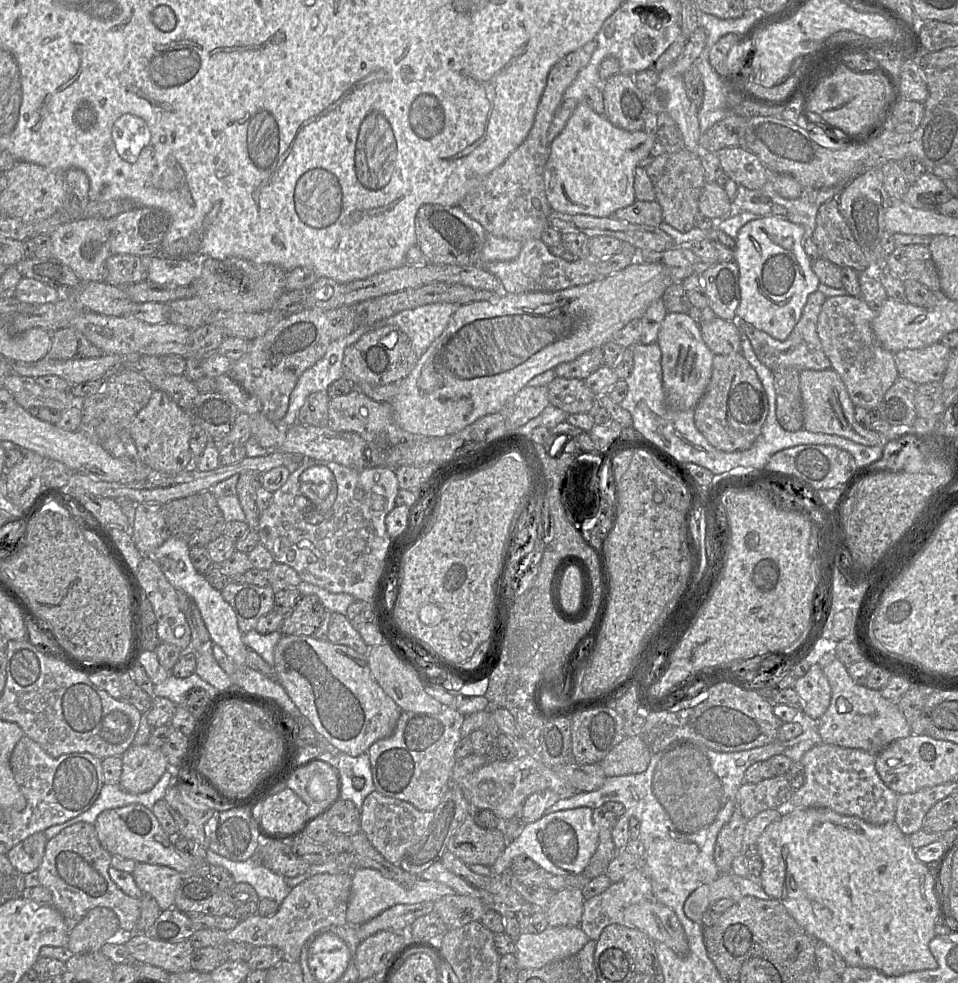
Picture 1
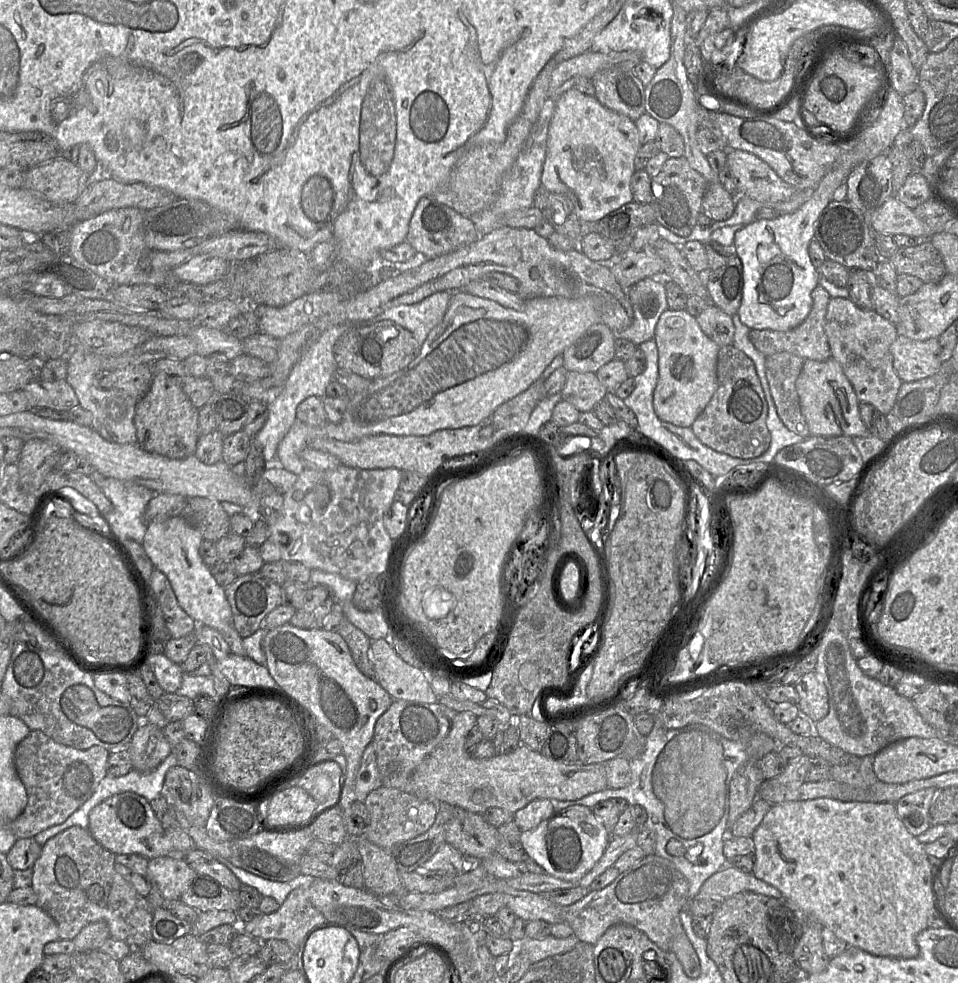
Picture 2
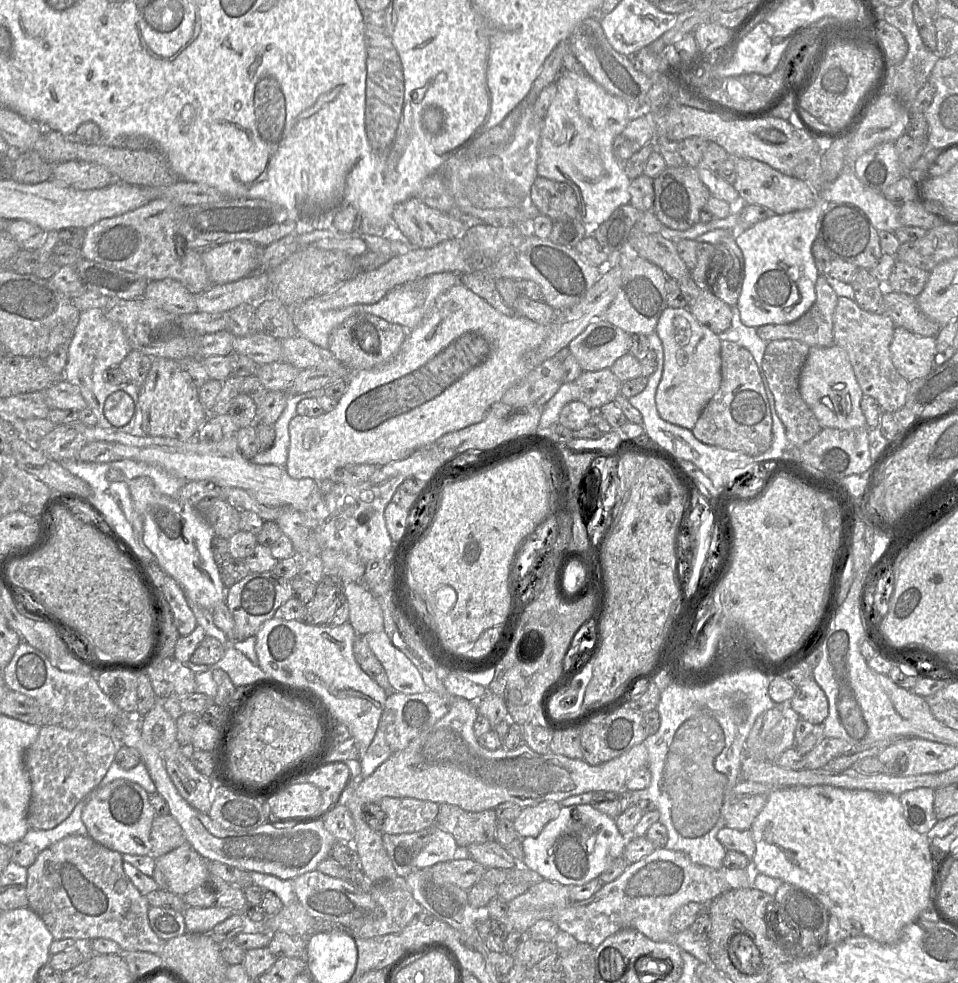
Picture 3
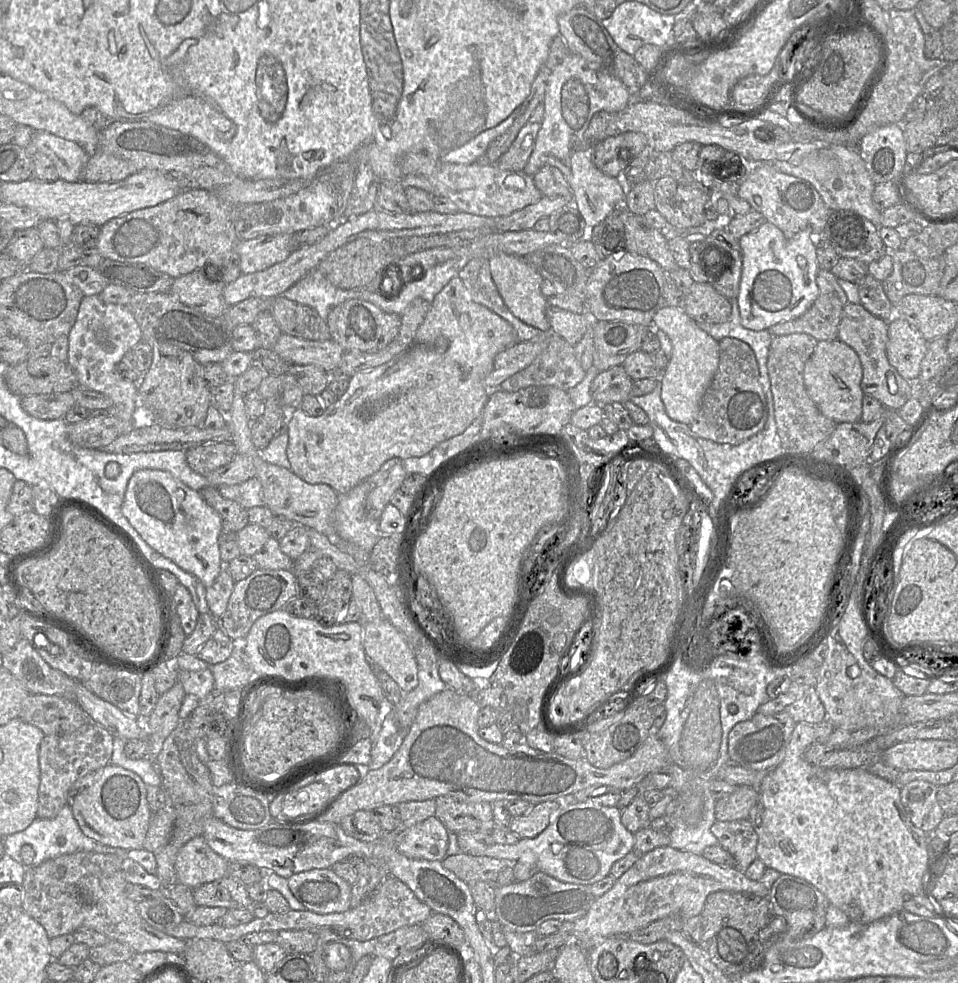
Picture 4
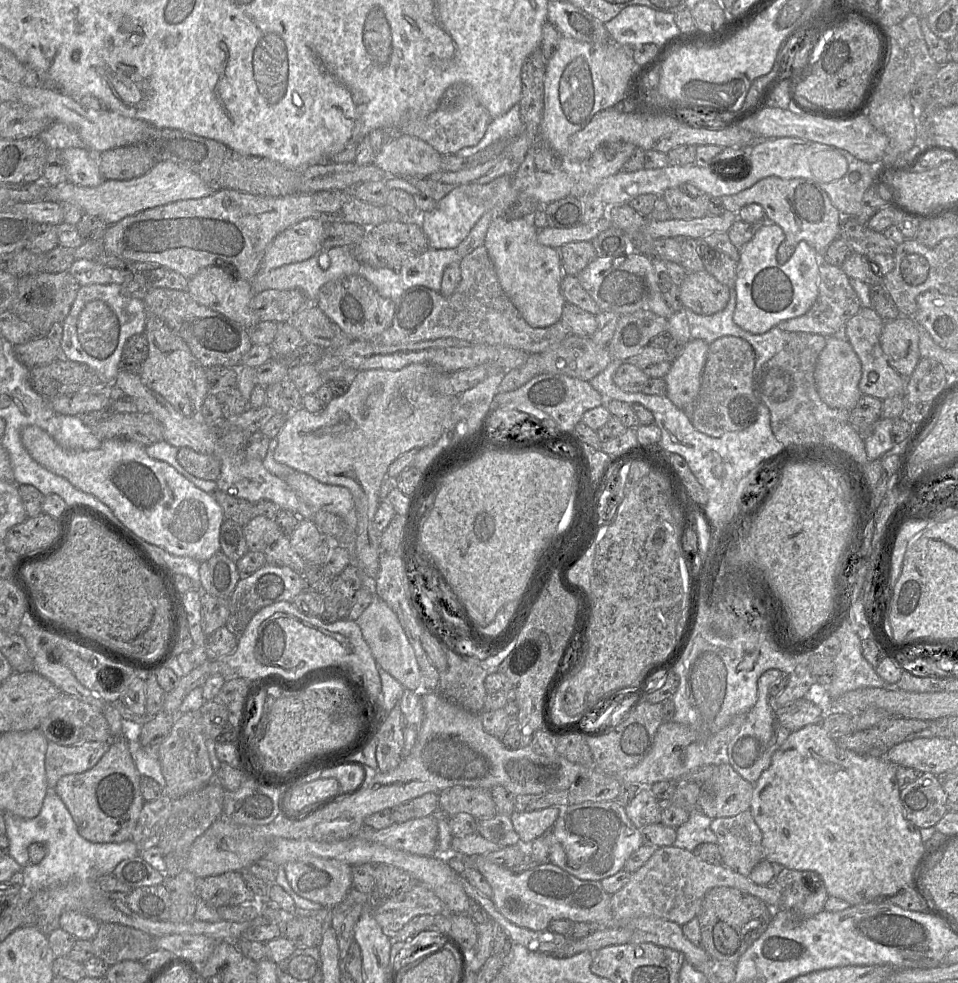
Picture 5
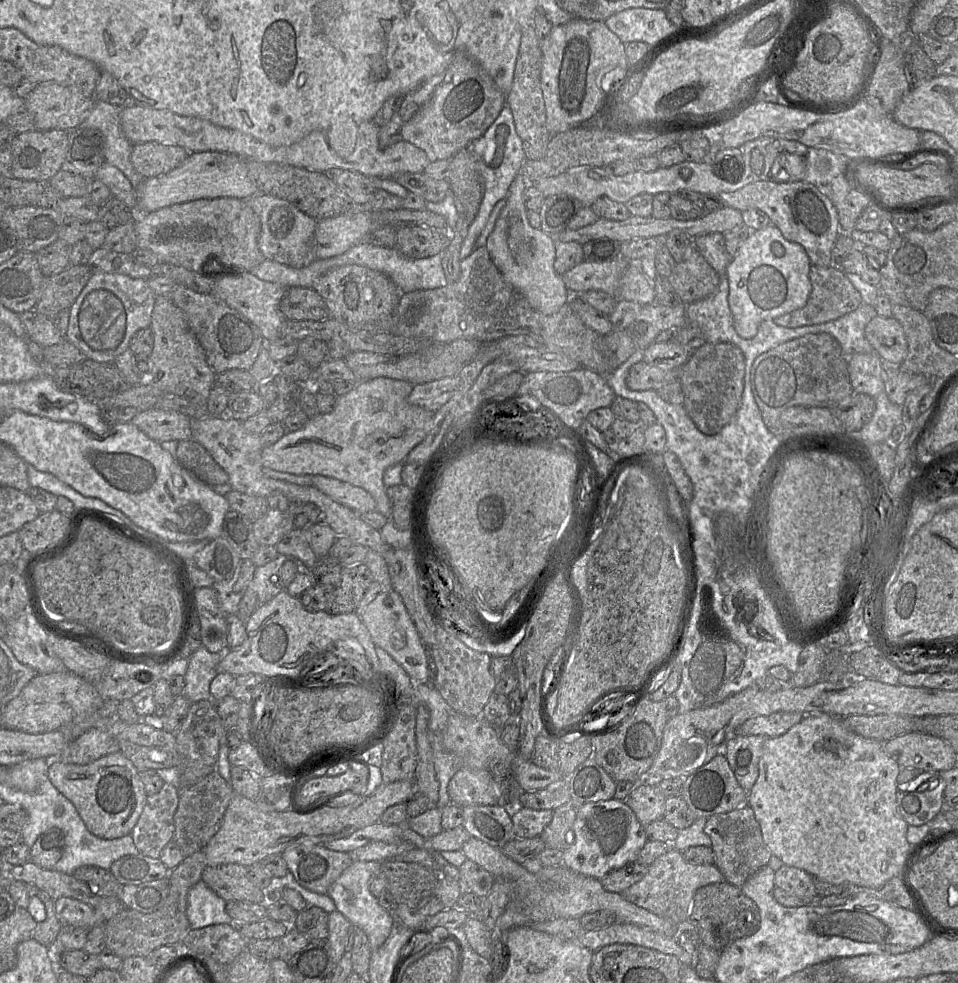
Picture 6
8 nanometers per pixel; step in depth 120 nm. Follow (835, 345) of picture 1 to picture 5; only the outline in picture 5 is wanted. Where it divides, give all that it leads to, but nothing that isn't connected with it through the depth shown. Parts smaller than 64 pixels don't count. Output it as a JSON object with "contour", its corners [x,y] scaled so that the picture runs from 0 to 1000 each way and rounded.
{"contour":[[[899,312],[896,318],[883,328],[881,334],[881,343],[886,347],[899,368],[900,383],[897,397],[900,402],[908,402],[919,407],[946,401],[946,386],[927,369],[920,354],[919,342],[923,329],[924,327],[911,313]]]}

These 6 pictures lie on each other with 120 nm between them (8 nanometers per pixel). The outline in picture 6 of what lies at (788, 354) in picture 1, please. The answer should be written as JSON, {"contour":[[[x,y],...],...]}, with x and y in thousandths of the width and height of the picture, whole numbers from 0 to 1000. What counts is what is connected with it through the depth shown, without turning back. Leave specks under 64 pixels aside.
{"contour":[[[847,270],[844,283],[848,295],[841,310],[828,317],[815,320],[808,328],[816,333],[832,334],[837,332],[858,330],[873,326],[891,315],[900,309],[900,301],[885,284],[876,271],[858,272]]]}

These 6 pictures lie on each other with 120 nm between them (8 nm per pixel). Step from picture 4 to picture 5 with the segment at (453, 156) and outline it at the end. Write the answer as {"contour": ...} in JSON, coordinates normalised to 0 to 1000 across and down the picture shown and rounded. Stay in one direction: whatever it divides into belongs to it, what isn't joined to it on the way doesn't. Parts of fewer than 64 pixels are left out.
{"contour":[[[540,105],[528,116],[513,123],[499,146],[482,151],[475,158],[482,161],[491,160],[522,141],[531,143],[538,141],[546,132],[547,126],[543,120],[543,108]]]}

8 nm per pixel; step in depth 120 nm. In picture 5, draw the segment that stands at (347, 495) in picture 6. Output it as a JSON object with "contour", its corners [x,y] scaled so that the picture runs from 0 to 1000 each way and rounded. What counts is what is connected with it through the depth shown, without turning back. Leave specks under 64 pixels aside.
{"contour":[[[310,480],[303,482],[297,490],[324,516],[349,522],[361,532],[358,553],[366,557],[370,565],[373,524],[367,502],[358,494],[333,490],[327,485]]]}

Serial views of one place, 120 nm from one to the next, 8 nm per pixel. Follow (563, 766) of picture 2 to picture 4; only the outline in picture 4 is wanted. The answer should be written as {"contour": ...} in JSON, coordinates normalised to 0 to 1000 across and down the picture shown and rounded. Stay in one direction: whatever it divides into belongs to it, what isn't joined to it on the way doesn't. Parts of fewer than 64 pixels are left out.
{"contour":[[[467,699],[442,714],[437,718],[426,748],[409,772],[398,781],[386,783],[379,792],[366,800],[335,834],[355,838],[358,832],[374,824],[390,824],[400,819],[443,815],[455,813],[458,810],[468,810],[485,817],[510,816],[514,818],[520,814],[547,814],[559,819],[579,815],[585,811],[616,801],[639,800],[652,804],[668,799],[676,787],[701,776],[686,744],[678,747],[659,770],[634,782],[620,780],[612,772],[597,773],[579,765],[569,766],[554,761],[550,756],[528,762],[523,757],[511,756],[500,749],[498,736],[500,722],[501,717],[495,708],[477,704],[471,699]]]}

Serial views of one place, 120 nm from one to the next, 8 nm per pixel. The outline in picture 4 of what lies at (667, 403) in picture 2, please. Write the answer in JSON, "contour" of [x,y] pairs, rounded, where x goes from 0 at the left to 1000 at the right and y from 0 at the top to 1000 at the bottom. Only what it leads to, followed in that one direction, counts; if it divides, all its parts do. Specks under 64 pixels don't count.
{"contour":[[[694,311],[682,323],[682,333],[691,336],[699,345],[699,367],[690,379],[690,407],[699,426],[720,432],[728,424],[734,403],[751,371],[751,348],[730,334],[713,313]]]}

